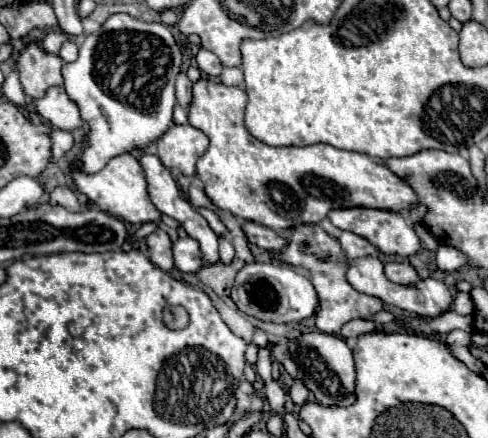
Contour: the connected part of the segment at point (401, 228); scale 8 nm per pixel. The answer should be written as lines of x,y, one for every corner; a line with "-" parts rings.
337,208
333,212
329,212
329,220
333,226
341,228
341,230
349,230
355,232
363,238
367,238
371,244
375,244
379,250
387,252
387,254
401,254
401,256
413,256
419,248
421,242
417,238
417,234
413,232
413,226
407,224
405,216
401,216
401,212
385,212
379,208

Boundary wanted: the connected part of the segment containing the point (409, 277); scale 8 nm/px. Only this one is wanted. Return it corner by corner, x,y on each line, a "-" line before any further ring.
391,262
385,264
385,274
395,284
417,284
419,274
411,262

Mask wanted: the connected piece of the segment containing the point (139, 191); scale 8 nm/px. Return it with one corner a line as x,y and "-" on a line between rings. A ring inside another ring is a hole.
133,154
115,156
97,174
85,174
81,170
73,170
71,176
73,176
73,182
75,182
79,192
83,192
103,212
107,212
107,214
111,214
115,218
137,224
137,222
155,222
161,216
161,212
157,212
157,208
153,208
153,202
149,200
145,170
141,168
139,160

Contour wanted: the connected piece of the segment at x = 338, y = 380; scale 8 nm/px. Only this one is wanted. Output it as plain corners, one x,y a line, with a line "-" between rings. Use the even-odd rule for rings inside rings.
303,332
299,338
273,342
273,360
279,362
285,372
307,386
309,392
315,394
317,402
325,406
349,406
355,402
355,364
351,348
337,334
325,332

